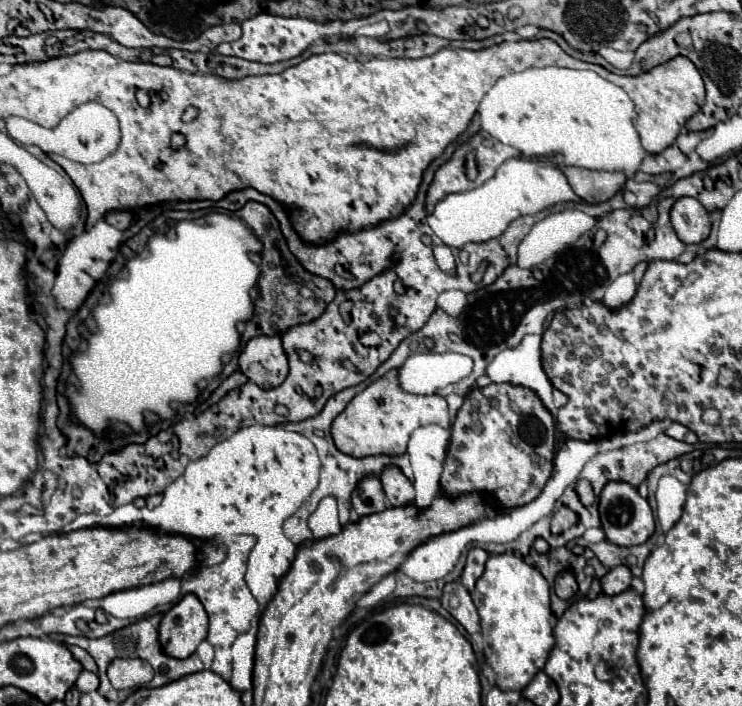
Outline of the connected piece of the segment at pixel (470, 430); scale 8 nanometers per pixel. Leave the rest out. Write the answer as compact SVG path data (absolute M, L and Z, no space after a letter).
M489 384L485 388L473 388L457 412L451 426L451 444L441 474L441 490L447 496L461 496L463 492L491 492L503 510L513 510L535 500L545 488L555 458L555 420L547 408L539 402L533 390L513 384Z

